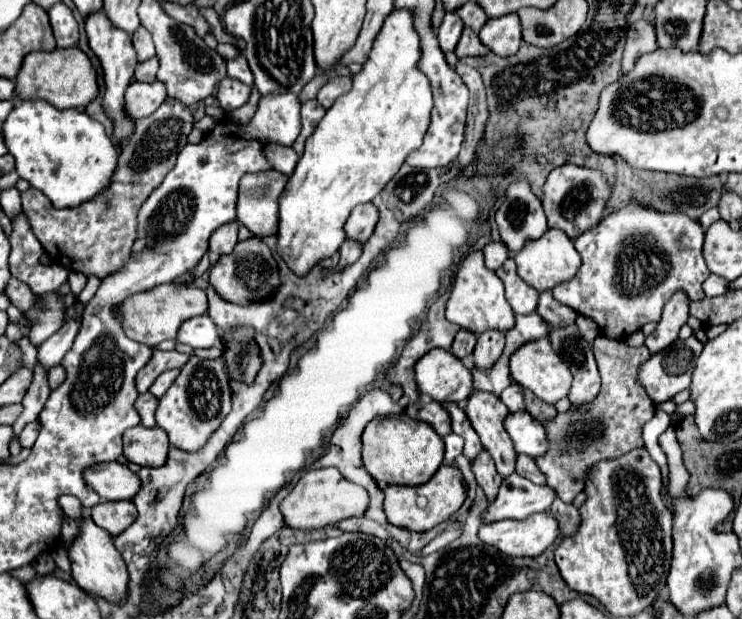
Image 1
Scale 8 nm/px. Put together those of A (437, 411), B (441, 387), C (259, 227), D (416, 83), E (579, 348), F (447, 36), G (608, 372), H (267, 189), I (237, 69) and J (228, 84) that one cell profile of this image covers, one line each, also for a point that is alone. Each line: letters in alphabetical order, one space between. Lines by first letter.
A
B
C H
D
E
F
G
I
J

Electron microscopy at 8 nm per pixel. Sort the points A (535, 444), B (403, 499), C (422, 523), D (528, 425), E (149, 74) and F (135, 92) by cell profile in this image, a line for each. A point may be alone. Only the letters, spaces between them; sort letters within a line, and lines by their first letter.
A D
B C
E
F

